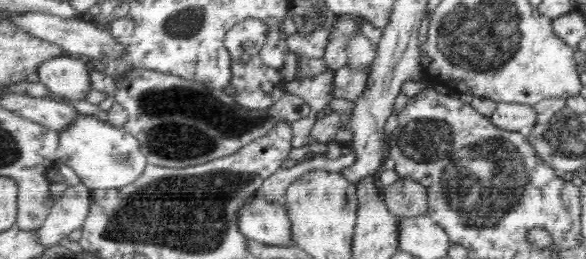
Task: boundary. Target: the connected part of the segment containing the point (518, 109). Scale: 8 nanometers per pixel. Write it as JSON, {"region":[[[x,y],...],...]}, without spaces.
{"region":[[[500,102],[489,118],[504,131],[519,132],[523,127],[535,125],[535,113],[532,105]]]}

